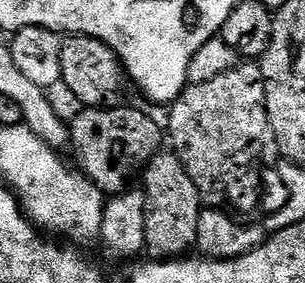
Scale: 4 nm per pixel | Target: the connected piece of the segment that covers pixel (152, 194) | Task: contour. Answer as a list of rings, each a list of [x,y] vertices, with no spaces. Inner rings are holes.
[[[162,150],[148,163],[142,173],[142,191],[146,206],[146,242],[144,247],[149,257],[170,260],[183,257],[196,248],[198,238],[198,218],[202,211],[202,201],[198,186],[186,174],[182,162],[175,151]]]

